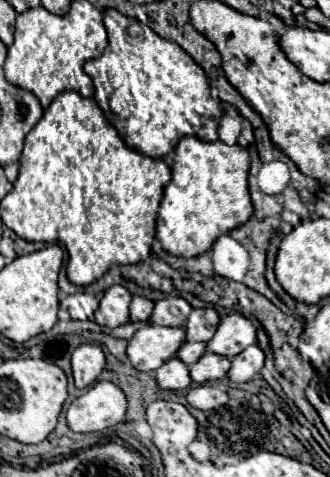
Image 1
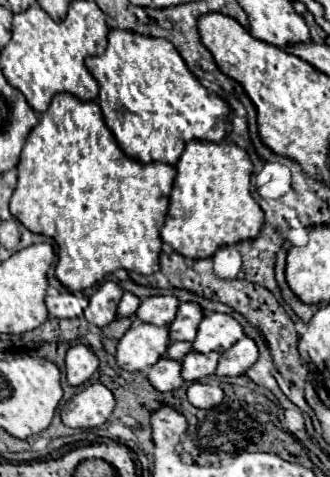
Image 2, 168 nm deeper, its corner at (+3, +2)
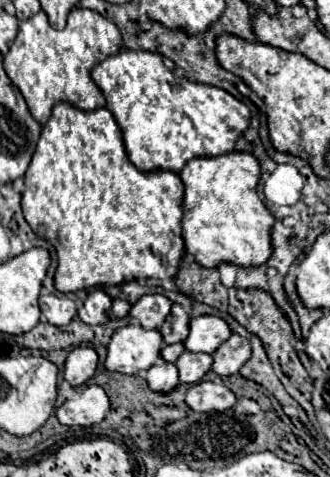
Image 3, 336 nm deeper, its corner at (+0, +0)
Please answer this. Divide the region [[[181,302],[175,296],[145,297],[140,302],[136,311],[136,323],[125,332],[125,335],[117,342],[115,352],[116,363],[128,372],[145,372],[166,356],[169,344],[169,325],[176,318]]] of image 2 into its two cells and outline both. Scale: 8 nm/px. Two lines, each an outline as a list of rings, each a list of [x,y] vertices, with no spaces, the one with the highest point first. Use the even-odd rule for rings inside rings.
[[[175,296],[145,297],[136,311],[136,321],[158,326],[169,326],[178,314],[181,302]]]
[[[139,322],[125,332],[117,342],[116,363],[128,372],[145,372],[166,356],[169,344],[169,326]]]

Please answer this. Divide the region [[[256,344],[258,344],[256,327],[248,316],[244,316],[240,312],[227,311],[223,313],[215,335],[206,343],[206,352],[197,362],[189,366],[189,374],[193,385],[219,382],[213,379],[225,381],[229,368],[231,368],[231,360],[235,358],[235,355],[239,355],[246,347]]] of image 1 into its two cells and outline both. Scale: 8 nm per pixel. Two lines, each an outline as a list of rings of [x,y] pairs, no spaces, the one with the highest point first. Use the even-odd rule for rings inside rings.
[[[227,311],[221,315],[217,331],[207,341],[205,351],[232,360],[246,347],[256,344],[258,344],[256,327],[249,317],[240,312]]]
[[[207,353],[198,359],[197,362],[189,366],[189,374],[193,385],[215,383],[213,379],[225,381],[226,375],[231,368],[231,360],[216,353]]]

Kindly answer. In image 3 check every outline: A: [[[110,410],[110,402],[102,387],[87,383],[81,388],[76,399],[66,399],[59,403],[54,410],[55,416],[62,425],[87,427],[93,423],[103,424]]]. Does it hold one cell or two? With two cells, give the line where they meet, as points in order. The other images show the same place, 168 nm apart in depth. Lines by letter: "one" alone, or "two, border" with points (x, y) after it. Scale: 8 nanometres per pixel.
A: one

